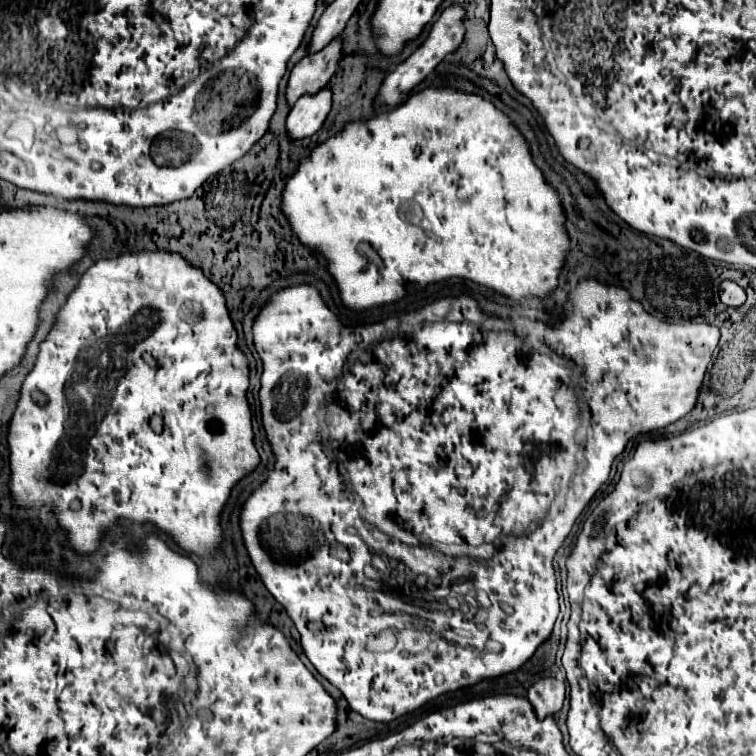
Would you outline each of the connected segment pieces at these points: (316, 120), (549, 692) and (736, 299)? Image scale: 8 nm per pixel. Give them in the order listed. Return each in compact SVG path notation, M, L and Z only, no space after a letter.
M324 86L318 90L318 94L304 94L298 98L298 102L292 106L288 120L286 120L286 130L290 138L308 138L314 132L320 130L324 118L328 116L332 108L332 90Z
M550 676L550 678L540 678L528 688L528 702L532 704L536 716L542 720L546 716L556 714L562 708L564 702L564 692L566 686L562 680Z
M724 280L720 284L720 300L726 304L726 306L742 306L746 302L746 292L732 280Z

